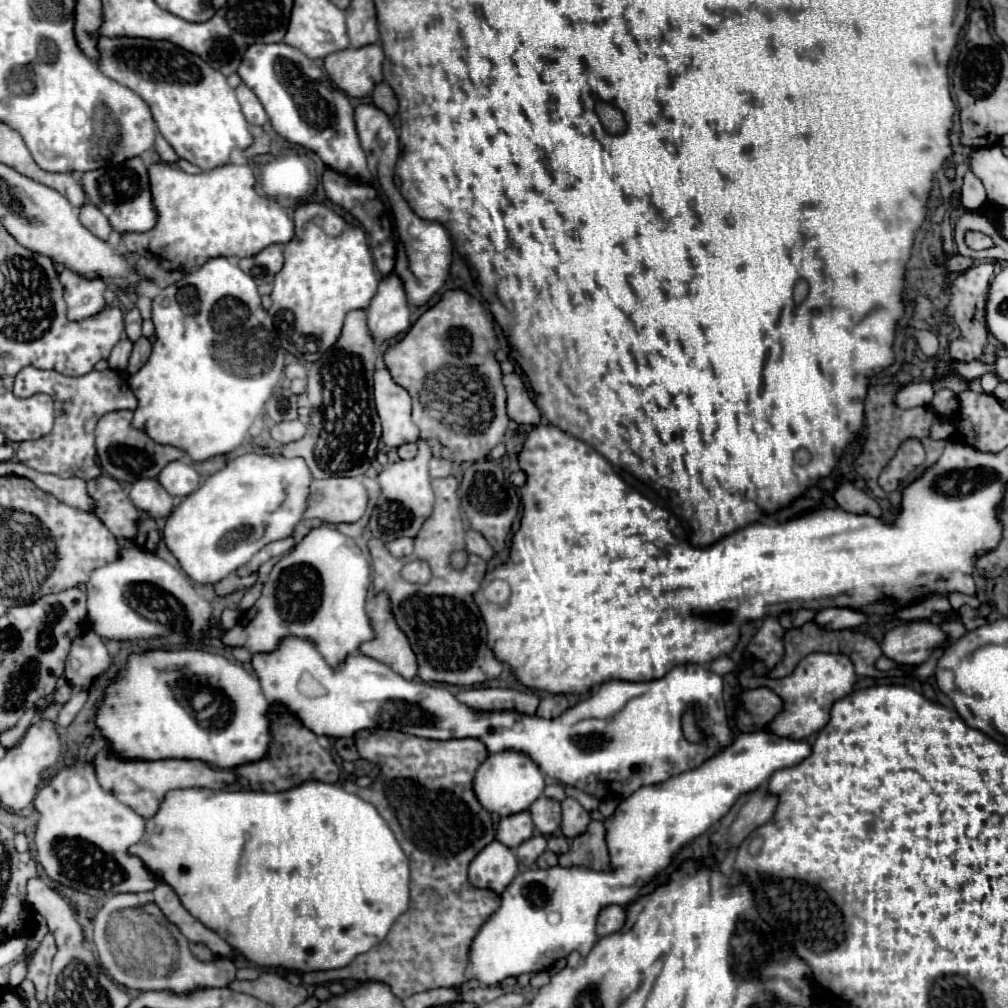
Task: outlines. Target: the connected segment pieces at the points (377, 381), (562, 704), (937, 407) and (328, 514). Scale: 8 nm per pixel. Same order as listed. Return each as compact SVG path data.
M383 368L373 376L375 408L383 426L383 442L389 448L399 448L407 442L419 440L419 430L411 422L411 396L405 388L393 382Z
M547 694L537 708L537 716L551 720L561 716L567 708L569 708L569 700L563 694Z
M941 388L935 391L931 406L941 420L949 420L959 410L957 394L948 388Z
M359 478L313 480L309 486L305 518L341 524L357 522L367 508L367 490Z

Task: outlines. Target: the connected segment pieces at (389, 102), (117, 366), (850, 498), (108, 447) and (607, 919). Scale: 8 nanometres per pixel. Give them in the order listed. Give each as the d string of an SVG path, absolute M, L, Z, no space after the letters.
M379 82L379 86L375 86L375 90L373 90L373 102L375 102L375 106L379 106L389 116L393 116L397 112L395 92L385 82Z
M119 340L117 346L113 348L111 356L109 356L109 368L113 370L119 370L119 372L125 372L127 370L127 362L129 362L129 356L131 356L131 350L133 350L133 342L131 340Z
M843 482L837 488L835 500L847 512L853 512L853 514L871 514L871 516L877 516L877 518L883 516L883 508L871 496L867 496L861 490L857 490L851 482Z
M117 410L117 412L105 414L95 426L95 450L97 450L99 466L111 478L121 482L135 482L139 478L155 478L169 462L185 456L179 448L161 446L153 442L145 432L135 430L131 426L131 418L133 418L131 410Z
M611 904L611 906L605 906L599 912L595 930L597 930L597 936L607 936L607 934L613 934L613 932L621 930L623 924L625 924L625 908L617 906L617 904Z

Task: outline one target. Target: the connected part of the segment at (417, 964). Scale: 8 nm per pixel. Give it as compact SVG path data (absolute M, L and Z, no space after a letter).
M361 730L355 734L355 746L361 758L379 766L379 776L371 788L345 788L357 794L365 802L373 804L393 830L399 846L411 864L411 902L405 914L397 918L387 938L373 946L367 954L359 954L349 966L337 970L321 970L303 974L305 984L327 984L333 980L381 980L391 986L399 998L409 998L429 988L459 988L465 982L465 966L469 958L469 946L481 928L481 924L499 908L501 898L491 890L479 890L469 884L467 868L469 862L495 840L491 816L485 816L483 806L473 792L473 776L479 764L487 758L487 748L477 738L461 740L427 740L403 734L397 730Z

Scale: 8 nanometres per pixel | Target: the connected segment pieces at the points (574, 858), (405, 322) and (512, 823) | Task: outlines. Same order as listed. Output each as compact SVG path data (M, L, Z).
M591 820L587 830L575 836L565 854L559 854L561 866L587 864L595 870L609 870L609 854L605 846L605 828L603 822Z
M393 270L387 274L387 278L379 280L379 290L367 306L367 324L375 342L383 342L399 332L407 332L411 326L409 310L411 306L405 296L403 282Z
M529 810L505 816L497 826L497 840L503 842L507 848L517 848L523 840L531 838L531 834L533 834L533 822Z

